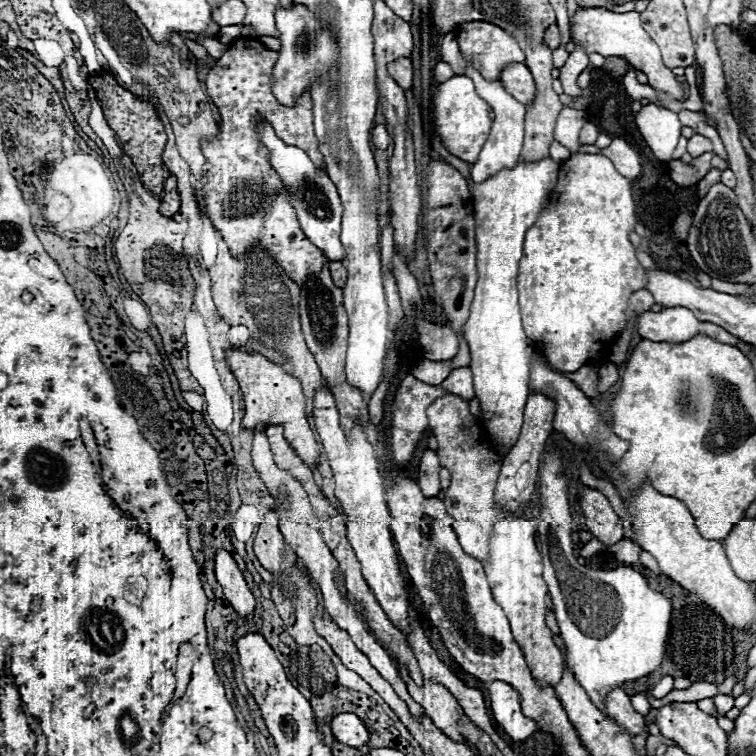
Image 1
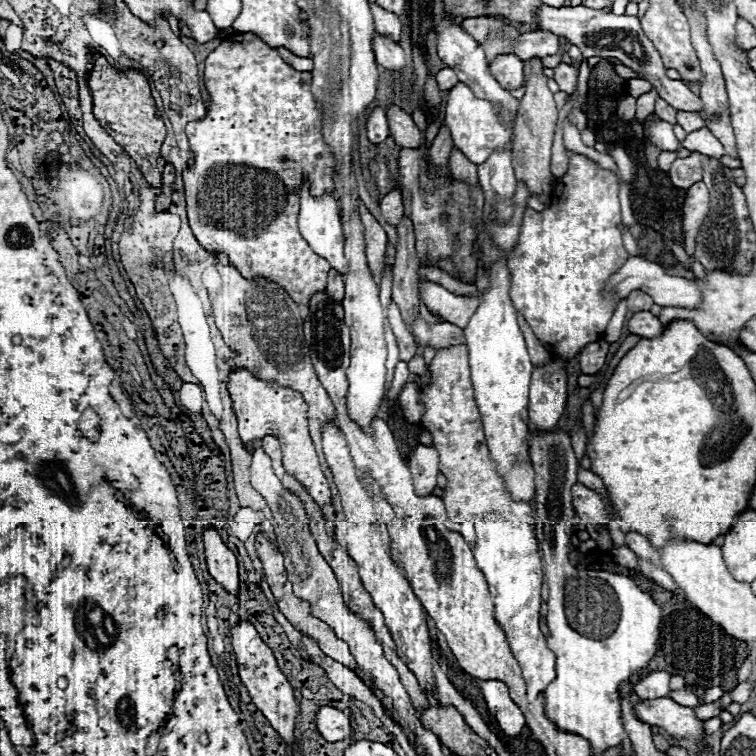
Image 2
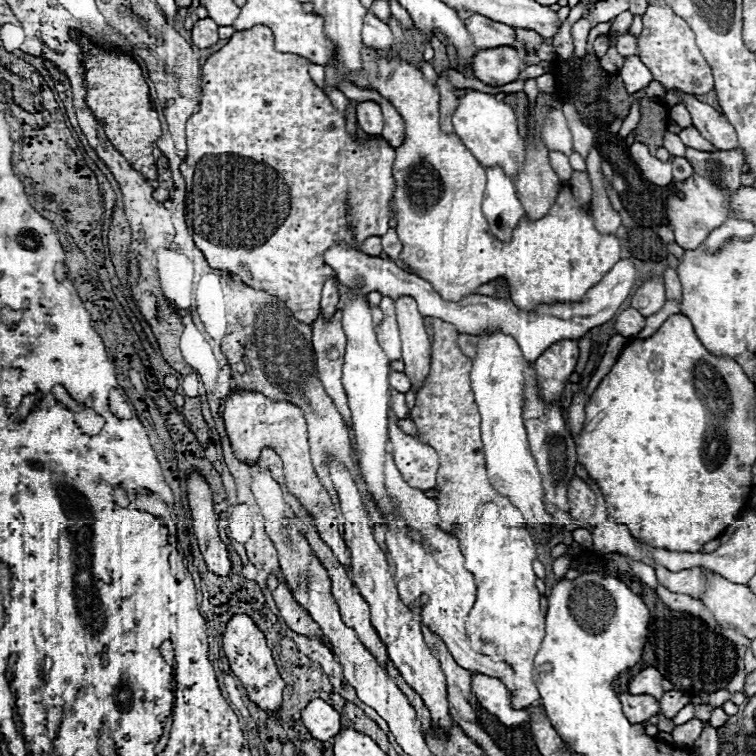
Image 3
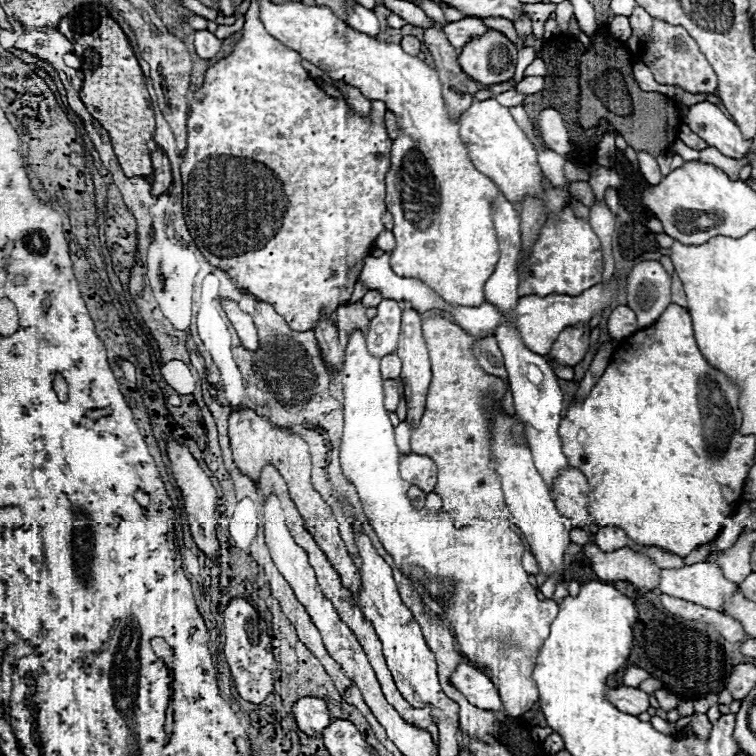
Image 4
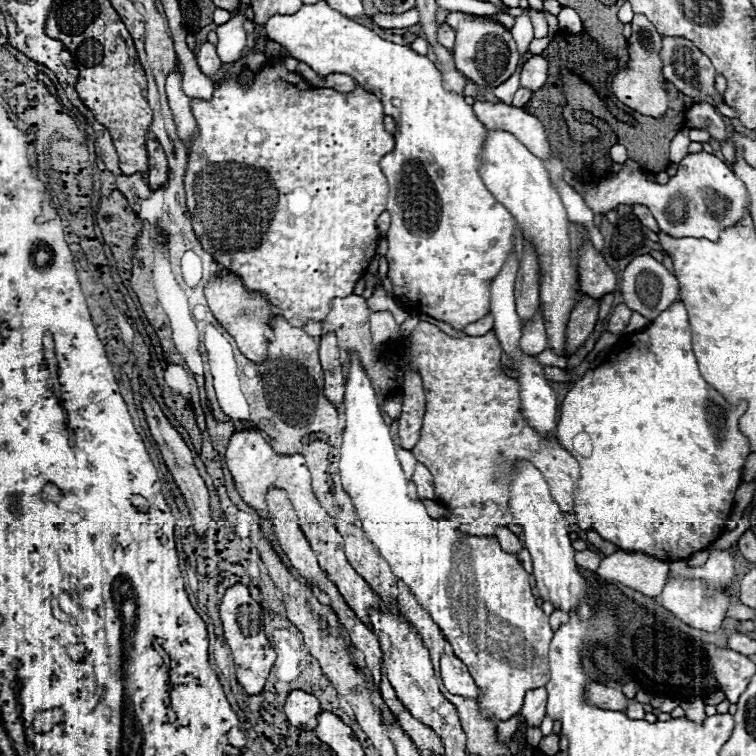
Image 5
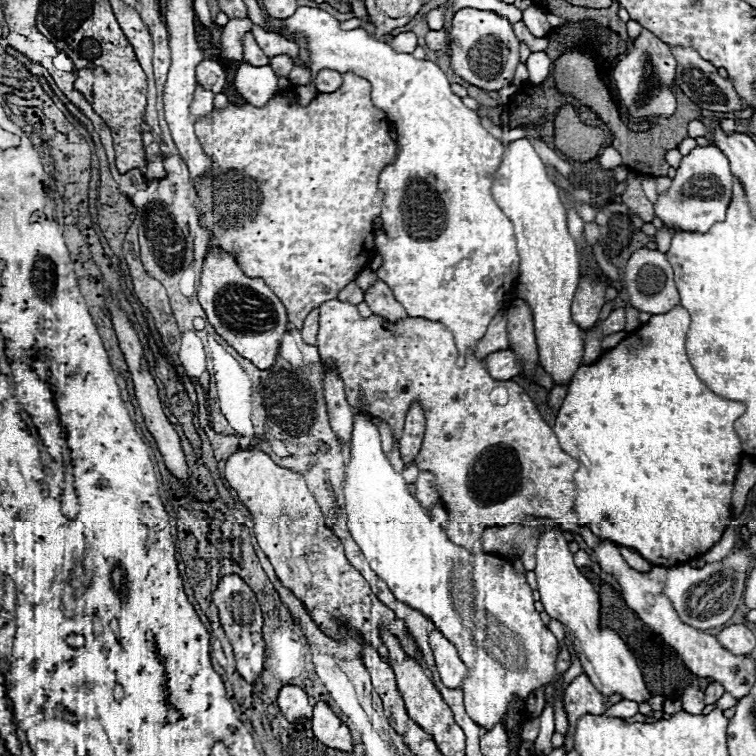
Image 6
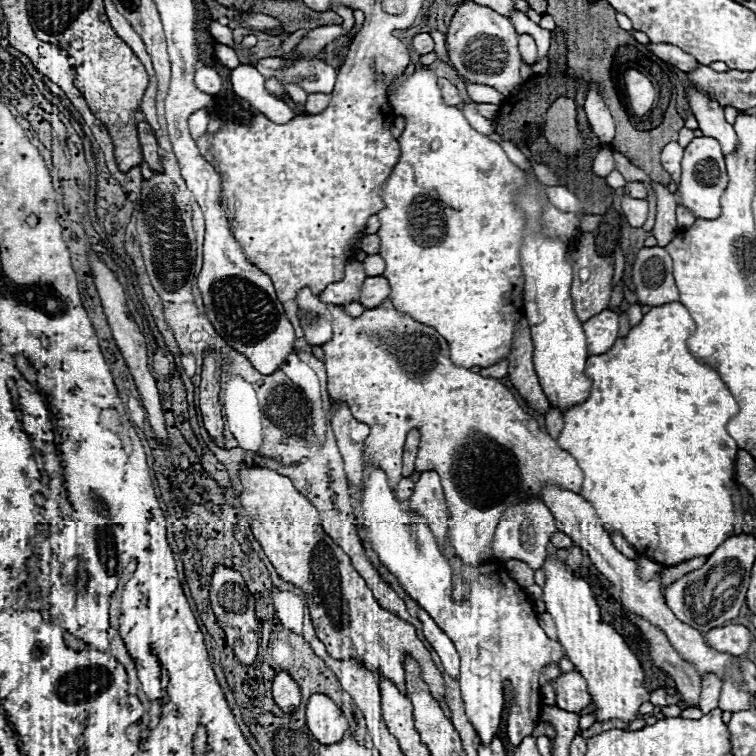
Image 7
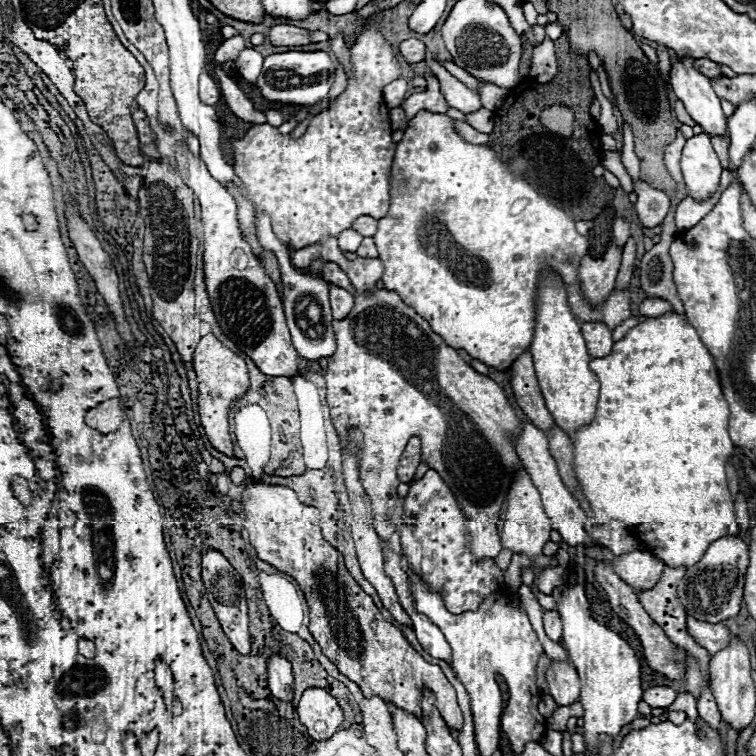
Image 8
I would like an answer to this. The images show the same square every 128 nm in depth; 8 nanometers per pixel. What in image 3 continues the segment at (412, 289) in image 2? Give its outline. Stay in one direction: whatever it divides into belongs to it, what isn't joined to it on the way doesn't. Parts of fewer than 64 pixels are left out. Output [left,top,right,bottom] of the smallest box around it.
[396,296,430,392]

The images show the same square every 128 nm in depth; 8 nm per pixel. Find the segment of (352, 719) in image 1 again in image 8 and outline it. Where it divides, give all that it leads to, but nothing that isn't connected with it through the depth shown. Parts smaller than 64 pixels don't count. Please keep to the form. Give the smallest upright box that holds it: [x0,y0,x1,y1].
[268,654,292,702]

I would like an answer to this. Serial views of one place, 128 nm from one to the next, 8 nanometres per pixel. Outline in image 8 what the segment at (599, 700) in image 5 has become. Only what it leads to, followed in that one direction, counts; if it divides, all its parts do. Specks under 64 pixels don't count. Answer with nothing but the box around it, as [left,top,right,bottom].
[546,660,580,706]

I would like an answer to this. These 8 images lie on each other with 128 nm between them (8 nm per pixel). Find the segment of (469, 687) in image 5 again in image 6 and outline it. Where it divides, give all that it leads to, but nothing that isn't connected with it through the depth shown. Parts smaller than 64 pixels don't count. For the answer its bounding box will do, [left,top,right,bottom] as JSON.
[428,630,466,688]

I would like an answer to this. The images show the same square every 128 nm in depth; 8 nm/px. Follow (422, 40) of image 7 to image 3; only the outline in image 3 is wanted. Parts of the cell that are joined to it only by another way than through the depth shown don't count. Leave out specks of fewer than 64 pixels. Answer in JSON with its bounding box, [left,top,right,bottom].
[464,14,524,50]

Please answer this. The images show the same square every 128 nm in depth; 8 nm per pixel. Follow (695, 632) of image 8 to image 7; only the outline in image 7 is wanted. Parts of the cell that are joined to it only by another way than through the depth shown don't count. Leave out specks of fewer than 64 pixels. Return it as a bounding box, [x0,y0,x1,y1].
[704,626,750,656]

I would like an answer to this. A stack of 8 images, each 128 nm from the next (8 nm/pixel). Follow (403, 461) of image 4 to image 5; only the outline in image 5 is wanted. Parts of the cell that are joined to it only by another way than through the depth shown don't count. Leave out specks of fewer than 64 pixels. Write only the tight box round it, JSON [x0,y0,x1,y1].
[412,464,436,500]

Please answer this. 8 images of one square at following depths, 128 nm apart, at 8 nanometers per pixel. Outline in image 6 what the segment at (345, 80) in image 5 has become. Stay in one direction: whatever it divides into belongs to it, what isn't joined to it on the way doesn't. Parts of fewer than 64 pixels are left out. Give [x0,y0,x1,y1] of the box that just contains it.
[314,70,342,92]

